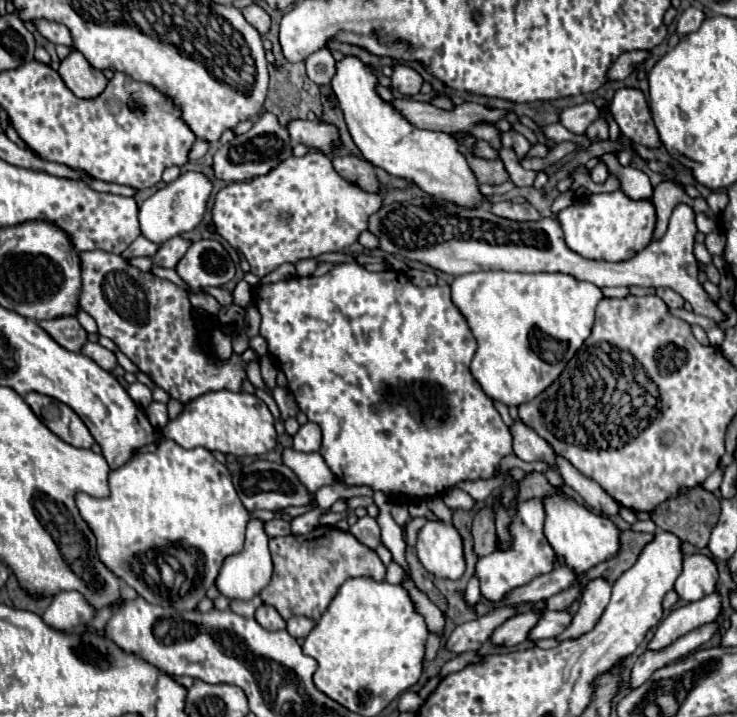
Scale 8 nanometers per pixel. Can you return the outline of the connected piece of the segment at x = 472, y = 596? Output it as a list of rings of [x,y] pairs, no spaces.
[[[473,574],[469,578],[469,582],[467,582],[467,588],[465,588],[465,600],[471,602],[471,604],[477,604],[479,596],[481,596],[481,592],[479,592],[479,578],[477,578],[477,574]]]

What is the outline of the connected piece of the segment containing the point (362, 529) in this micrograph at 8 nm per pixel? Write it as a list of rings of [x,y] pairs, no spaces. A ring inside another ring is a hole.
[[[363,516],[359,518],[353,526],[349,526],[349,532],[365,546],[369,546],[371,550],[375,550],[379,544],[381,544],[381,538],[379,538],[379,524],[377,520],[369,518],[369,516]]]

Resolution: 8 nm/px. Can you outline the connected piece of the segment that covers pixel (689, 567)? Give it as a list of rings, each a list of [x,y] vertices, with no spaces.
[[[705,554],[685,556],[683,572],[675,582],[675,592],[685,602],[697,602],[703,596],[715,592],[719,580],[719,572],[715,562]]]

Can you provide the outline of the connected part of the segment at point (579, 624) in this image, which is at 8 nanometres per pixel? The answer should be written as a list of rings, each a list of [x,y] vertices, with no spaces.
[[[605,578],[589,580],[581,596],[581,606],[575,612],[571,626],[557,640],[577,638],[579,634],[589,632],[601,618],[605,606],[609,604],[609,594],[611,594],[611,582],[605,582]]]

